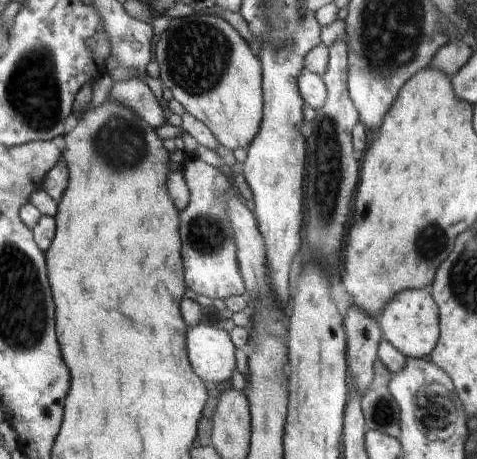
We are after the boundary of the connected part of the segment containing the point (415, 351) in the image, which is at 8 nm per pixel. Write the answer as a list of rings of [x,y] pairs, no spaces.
[[[431,285],[421,289],[408,289],[397,294],[385,304],[383,312],[376,317],[383,338],[406,357],[425,358],[440,342],[440,309],[432,296]]]

